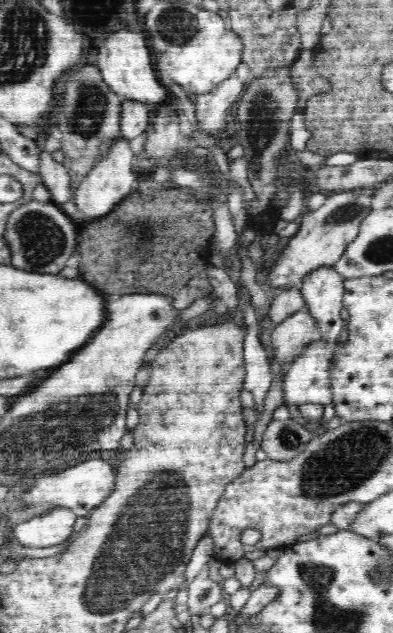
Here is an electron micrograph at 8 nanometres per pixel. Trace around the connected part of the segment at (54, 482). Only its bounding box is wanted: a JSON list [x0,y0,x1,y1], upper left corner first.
[23,458,117,516]

